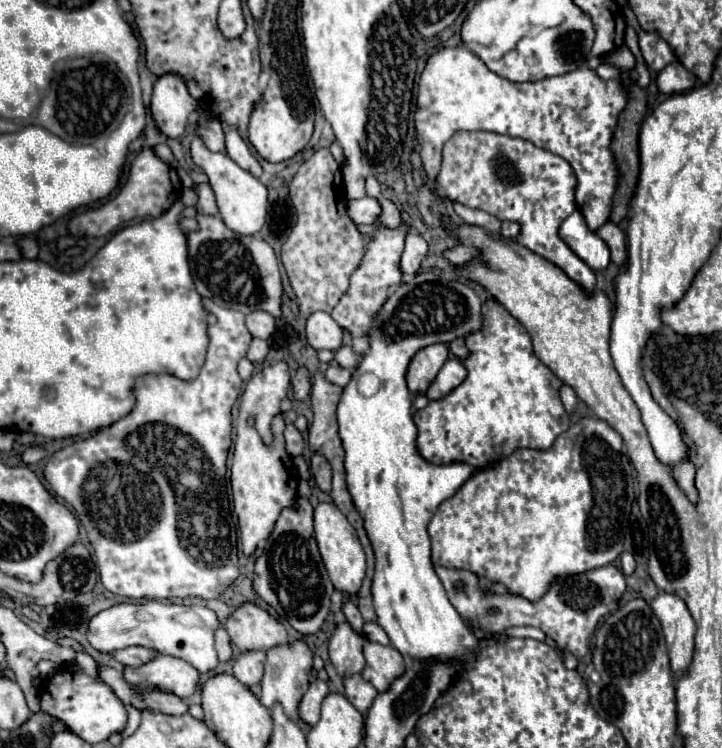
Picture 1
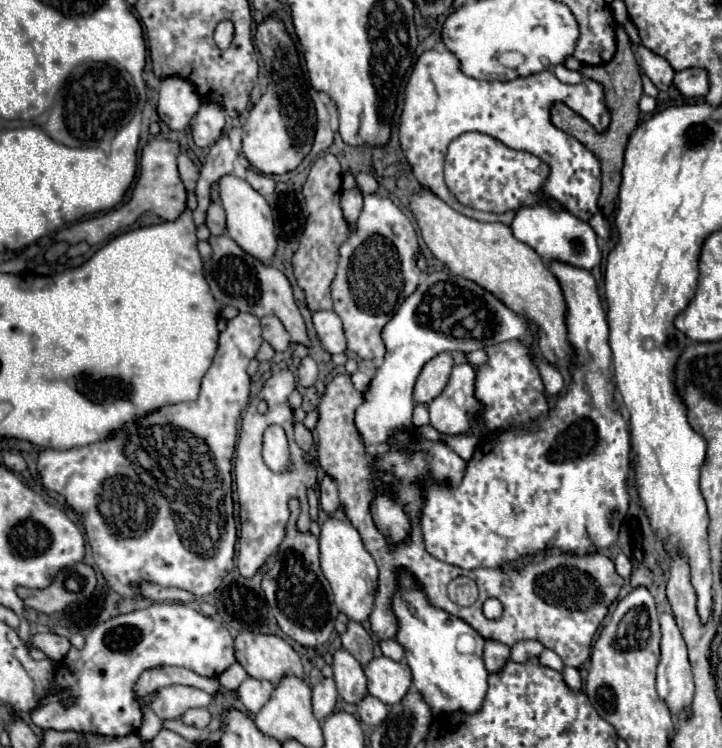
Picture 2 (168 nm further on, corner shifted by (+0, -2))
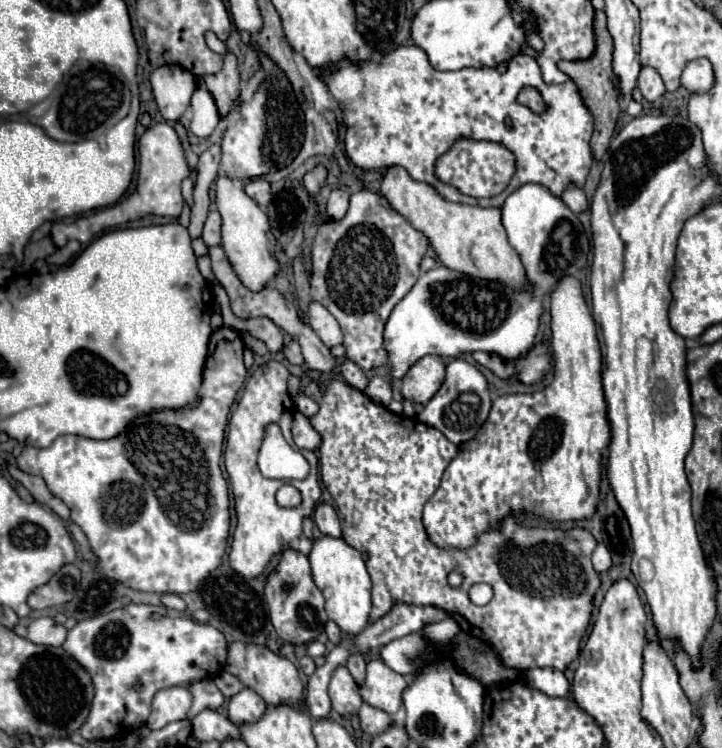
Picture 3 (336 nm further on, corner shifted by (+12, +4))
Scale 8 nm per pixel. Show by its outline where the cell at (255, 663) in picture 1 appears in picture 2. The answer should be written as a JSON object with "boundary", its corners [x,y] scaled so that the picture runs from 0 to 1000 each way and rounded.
{"boundary":[[[343,904],[330,920],[330,930],[335,933],[335,939],[346,955],[355,955],[371,939],[374,925],[377,925],[377,912],[349,909],[349,904]]]}

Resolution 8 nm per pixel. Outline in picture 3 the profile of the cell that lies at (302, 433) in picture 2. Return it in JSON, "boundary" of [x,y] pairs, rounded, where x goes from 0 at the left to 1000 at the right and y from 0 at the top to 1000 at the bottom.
{"boundary":[[[410,551],[407,553],[407,567],[404,567],[404,583],[413,599],[424,599],[424,602],[440,602],[440,596],[446,594],[446,583],[432,572],[429,561]]]}

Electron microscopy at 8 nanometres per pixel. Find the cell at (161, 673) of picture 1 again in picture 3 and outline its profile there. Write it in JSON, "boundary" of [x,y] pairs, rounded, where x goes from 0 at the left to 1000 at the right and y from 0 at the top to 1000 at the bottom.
{"boundary":[[[260,920],[222,922],[211,939],[211,955],[205,960],[208,976],[222,976],[235,965],[255,963],[266,944],[266,928]]]}

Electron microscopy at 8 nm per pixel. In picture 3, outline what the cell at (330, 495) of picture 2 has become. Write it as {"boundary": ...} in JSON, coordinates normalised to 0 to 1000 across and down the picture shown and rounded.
{"boundary":[[[443,674],[443,676],[435,682],[435,698],[438,698],[438,703],[443,706],[443,711],[446,711],[449,717],[474,719],[471,698],[468,698],[468,690],[465,690],[465,684],[463,684],[460,676]]]}

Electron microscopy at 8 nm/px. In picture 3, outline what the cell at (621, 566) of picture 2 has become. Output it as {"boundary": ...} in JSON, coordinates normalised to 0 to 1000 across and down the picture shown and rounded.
{"boundary":[[[828,727],[828,730],[825,730],[825,735],[823,735],[823,741],[820,741],[820,754],[823,754],[823,762],[825,762],[828,767],[845,762],[848,746],[845,746],[845,738],[842,738],[842,733],[839,733],[837,727]]]}

